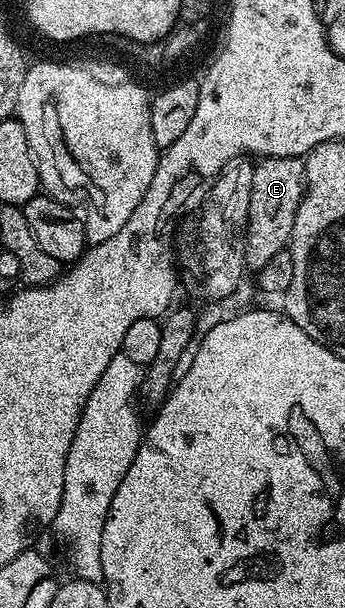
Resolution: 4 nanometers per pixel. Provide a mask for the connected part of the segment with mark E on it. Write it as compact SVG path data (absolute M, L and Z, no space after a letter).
M266 157L252 173L252 201L246 226L246 266L256 273L290 242L292 225L306 191L306 164L301 158Z

